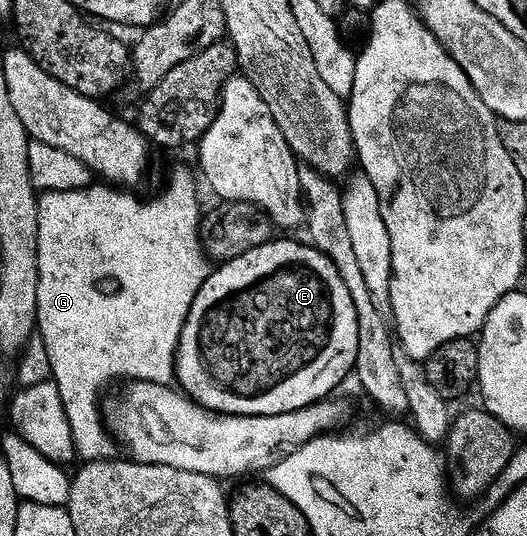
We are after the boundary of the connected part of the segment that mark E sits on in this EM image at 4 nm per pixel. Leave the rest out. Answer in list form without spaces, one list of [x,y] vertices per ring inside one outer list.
[[[274,237],[255,249],[247,249],[247,253],[239,257],[224,260],[210,270],[199,293],[195,293],[195,301],[191,301],[191,309],[181,326],[175,356],[175,379],[178,384],[181,382],[180,390],[207,411],[222,415],[274,415],[320,403],[322,399],[332,396],[332,391],[353,371],[357,352],[358,317],[351,293],[347,293],[347,285],[343,285],[343,277],[339,277],[333,262],[308,242],[296,243],[293,239]]]

